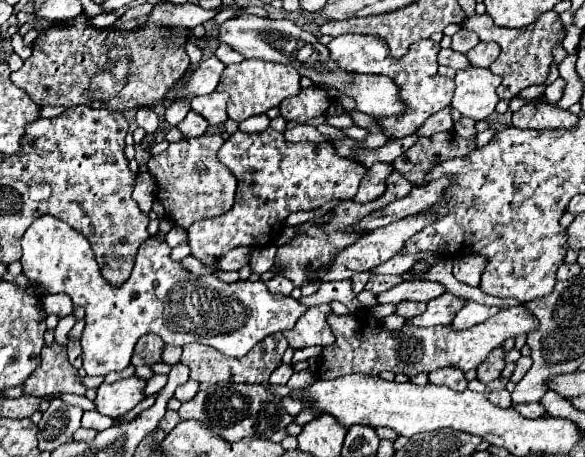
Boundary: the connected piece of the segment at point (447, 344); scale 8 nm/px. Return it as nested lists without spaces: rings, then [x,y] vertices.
[[[513,306],[499,310],[493,318],[459,332],[453,332],[447,326],[433,326],[433,328],[403,326],[397,332],[389,332],[383,326],[383,320],[373,318],[369,312],[355,312],[349,316],[331,314],[329,326],[336,341],[333,346],[323,348],[323,356],[317,368],[317,378],[323,380],[353,372],[377,376],[383,370],[391,370],[395,374],[403,372],[411,378],[419,372],[429,374],[443,366],[455,366],[463,372],[475,370],[491,354],[491,350],[499,348],[507,338],[531,334],[535,328],[539,328],[539,322],[535,320],[535,316],[531,316],[531,312],[527,312],[525,306]]]

